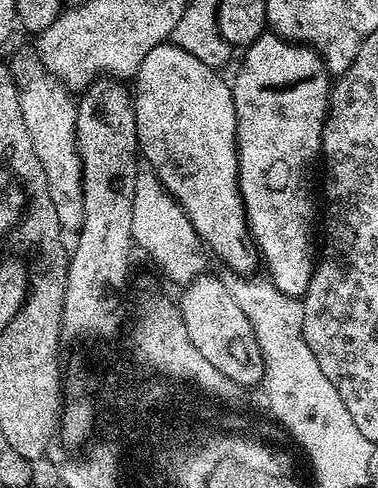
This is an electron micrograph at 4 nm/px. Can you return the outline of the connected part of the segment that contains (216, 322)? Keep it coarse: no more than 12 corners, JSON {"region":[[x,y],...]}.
{"region":[[194,276],[179,299],[187,334],[249,390],[265,363],[232,287]]}

